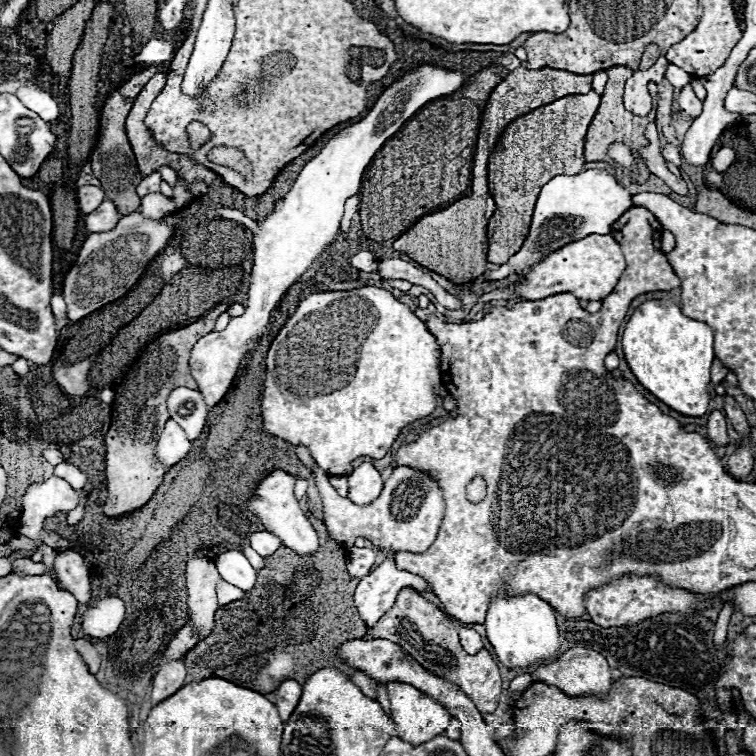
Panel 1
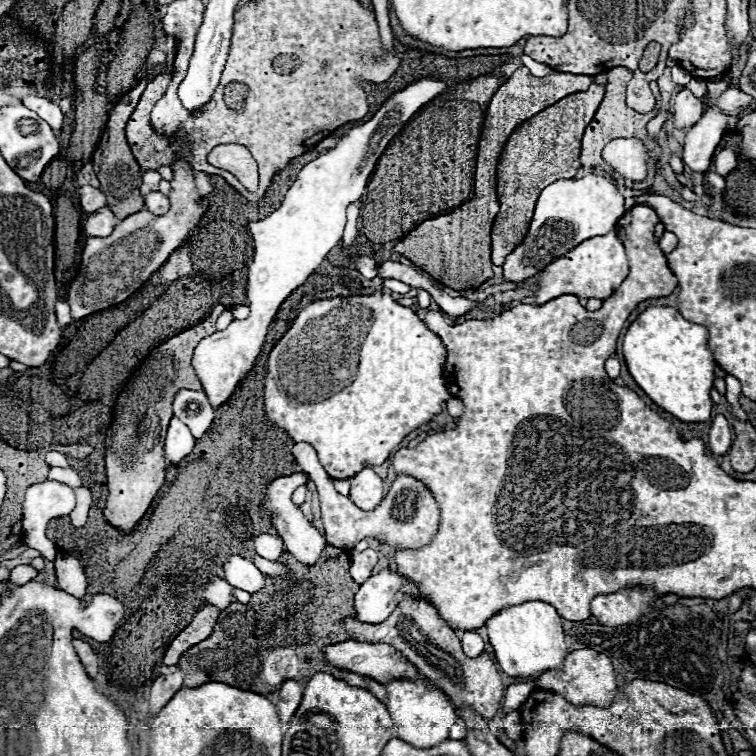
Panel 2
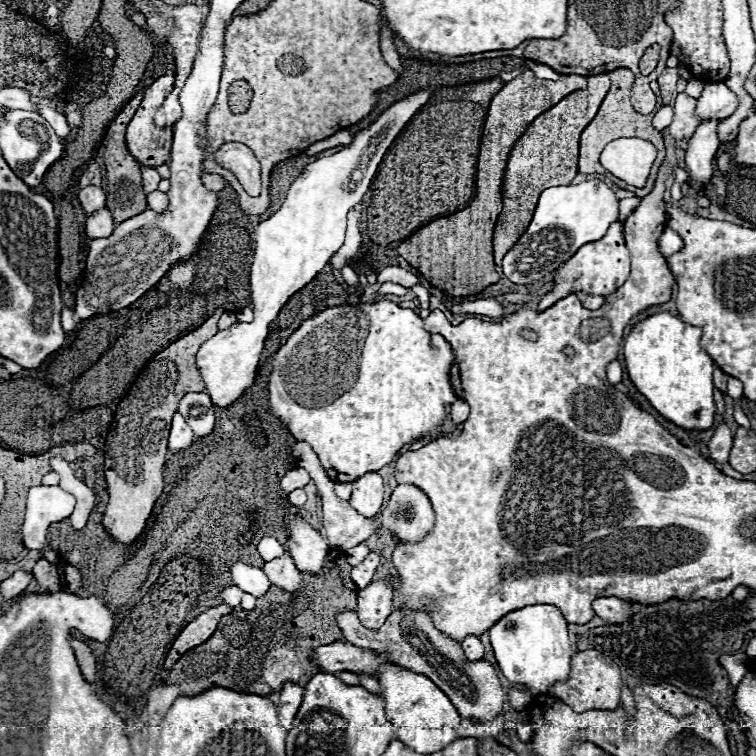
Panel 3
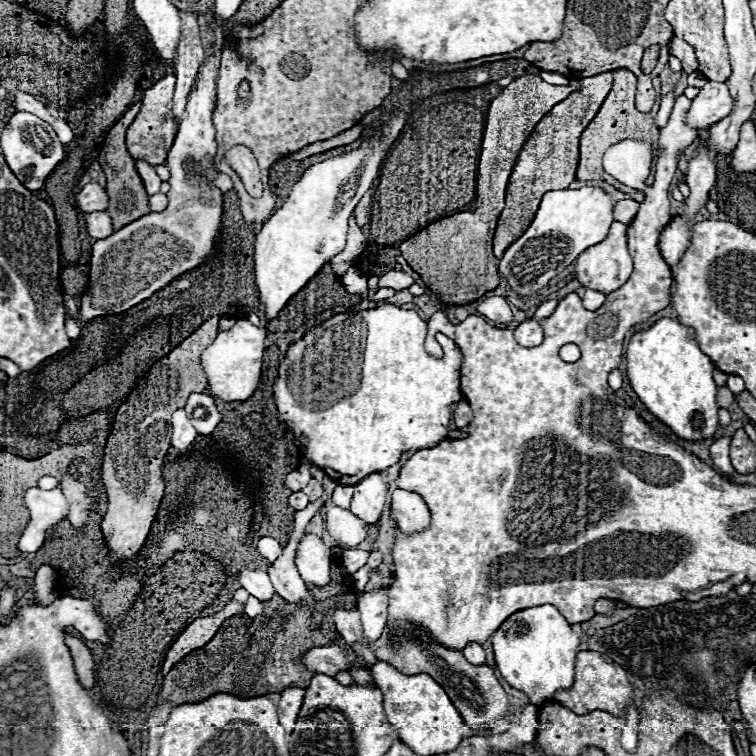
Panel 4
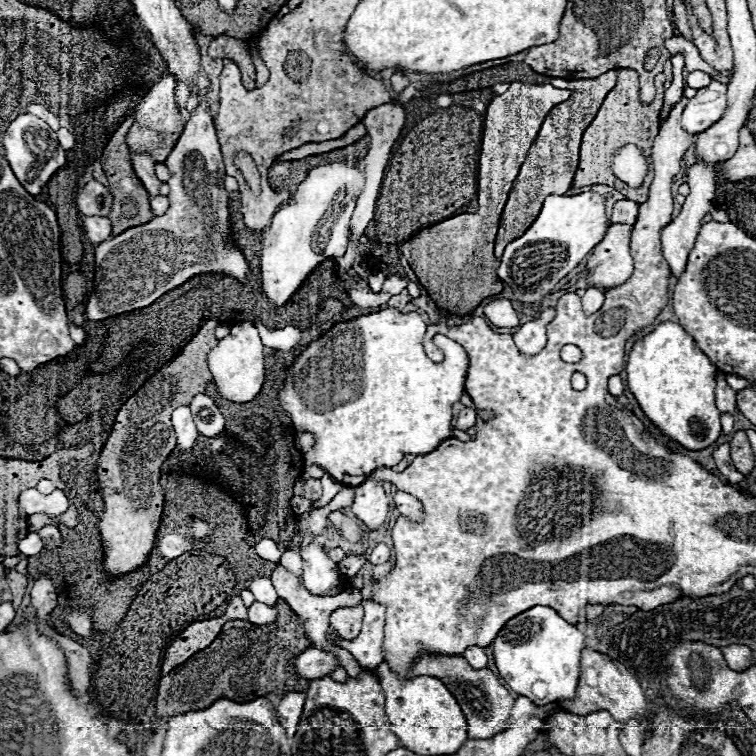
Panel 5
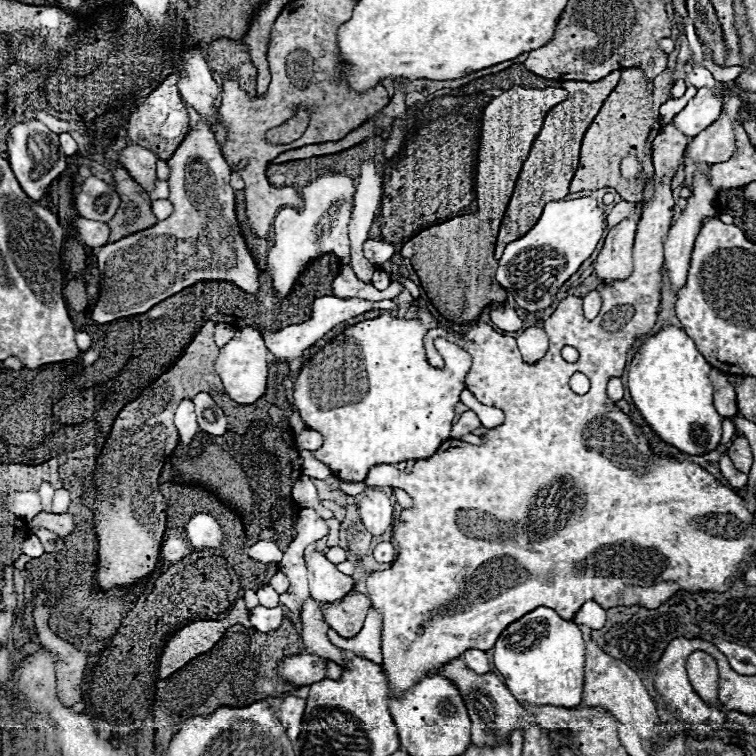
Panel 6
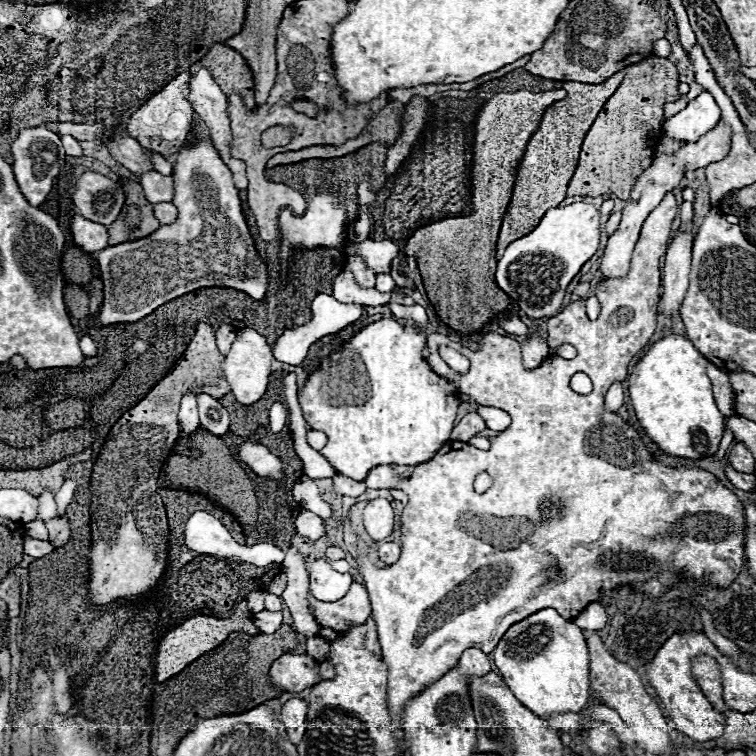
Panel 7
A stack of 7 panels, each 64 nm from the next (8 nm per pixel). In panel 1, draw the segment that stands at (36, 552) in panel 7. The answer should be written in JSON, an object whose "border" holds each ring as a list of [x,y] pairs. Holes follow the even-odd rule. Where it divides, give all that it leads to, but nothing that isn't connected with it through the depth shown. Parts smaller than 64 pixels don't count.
{"border":[[[50,476],[40,484],[32,484],[22,498],[18,534],[28,538],[38,538],[44,518],[53,516],[57,512],[74,510],[80,502],[82,498],[78,496],[78,492],[58,476]]]}

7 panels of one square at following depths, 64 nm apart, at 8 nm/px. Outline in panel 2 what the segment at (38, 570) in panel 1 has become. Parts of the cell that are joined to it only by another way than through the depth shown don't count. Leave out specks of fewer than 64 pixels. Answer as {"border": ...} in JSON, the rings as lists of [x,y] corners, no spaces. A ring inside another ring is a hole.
{"border":[[[18,564],[16,568],[12,568],[8,580],[14,582],[14,584],[26,584],[26,582],[30,582],[36,576],[38,576],[38,570],[34,566],[30,566],[30,564]]]}

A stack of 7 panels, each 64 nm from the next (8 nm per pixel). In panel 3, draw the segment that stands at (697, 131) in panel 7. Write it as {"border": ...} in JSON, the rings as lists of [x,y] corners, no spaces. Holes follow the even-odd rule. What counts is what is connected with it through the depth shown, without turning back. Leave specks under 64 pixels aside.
{"border":[[[708,82],[702,90],[702,96],[696,102],[696,114],[700,120],[726,118],[732,116],[738,108],[738,96],[724,82]]]}

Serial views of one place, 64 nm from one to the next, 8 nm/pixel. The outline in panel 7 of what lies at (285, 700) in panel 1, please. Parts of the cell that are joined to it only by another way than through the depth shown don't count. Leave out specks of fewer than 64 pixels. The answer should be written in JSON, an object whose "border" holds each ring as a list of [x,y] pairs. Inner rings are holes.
{"border":[[[290,698],[280,710],[280,724],[286,728],[286,734],[292,744],[298,744],[302,740],[306,726],[306,712],[308,702],[300,698]]]}

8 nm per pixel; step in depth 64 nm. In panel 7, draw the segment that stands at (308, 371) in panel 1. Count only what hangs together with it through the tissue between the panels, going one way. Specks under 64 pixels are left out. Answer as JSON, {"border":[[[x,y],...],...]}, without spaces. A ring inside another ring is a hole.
{"border":[[[382,318],[352,334],[346,344],[322,358],[318,370],[314,370],[298,390],[298,402],[306,422],[312,430],[320,430],[328,436],[320,454],[338,474],[362,482],[368,472],[380,464],[416,466],[428,462],[450,440],[458,410],[458,390],[450,380],[438,376],[428,366],[422,356],[424,344],[426,332],[422,328],[402,326],[394,318]],[[442,346],[442,358],[446,360],[446,364],[450,366],[450,368],[454,368],[456,372],[466,372],[466,368],[470,368],[470,360],[464,356],[464,354],[460,354],[460,352],[456,352],[454,348],[448,348],[448,346]]]}

